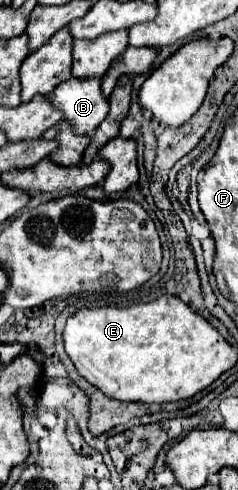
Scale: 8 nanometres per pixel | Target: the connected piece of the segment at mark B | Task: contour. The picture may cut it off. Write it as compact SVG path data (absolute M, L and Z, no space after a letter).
M66 80L56 86L50 104L62 112L74 134L90 136L108 114L108 100L100 92L100 80Z

